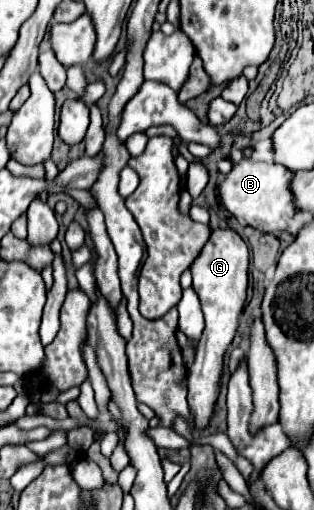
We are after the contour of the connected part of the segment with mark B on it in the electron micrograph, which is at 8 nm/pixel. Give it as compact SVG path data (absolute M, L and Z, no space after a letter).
M241 159L217 185L217 197L233 217L243 219L247 225L263 233L283 231L287 229L287 221L295 215L293 195L289 191L291 177L293 173L281 167L279 163L261 163L261 161Z

